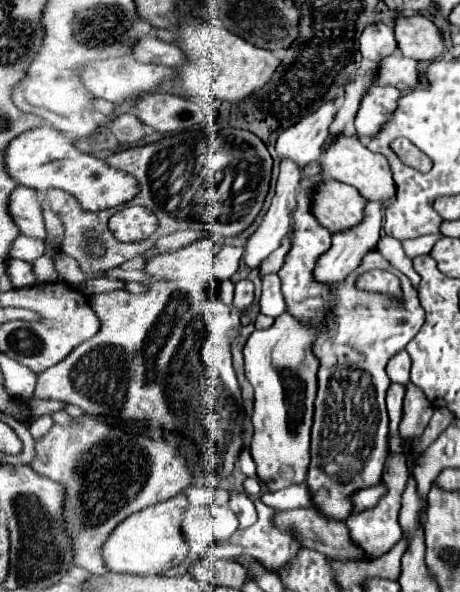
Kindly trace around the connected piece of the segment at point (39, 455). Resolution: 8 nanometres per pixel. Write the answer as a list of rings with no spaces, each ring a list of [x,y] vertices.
[[[88,414],[78,418],[76,422],[78,424],[74,426],[54,424],[52,430],[36,442],[36,458],[32,468],[44,476],[50,476],[52,480],[62,482],[62,486],[66,488],[66,528],[70,528],[74,544],[74,564],[86,568],[90,574],[102,576],[108,572],[102,560],[102,546],[112,530],[130,514],[182,492],[190,484],[192,474],[186,468],[184,458],[178,454],[178,450],[174,450],[170,442],[152,440],[142,434],[128,434],[122,428],[114,428],[102,418]]]

